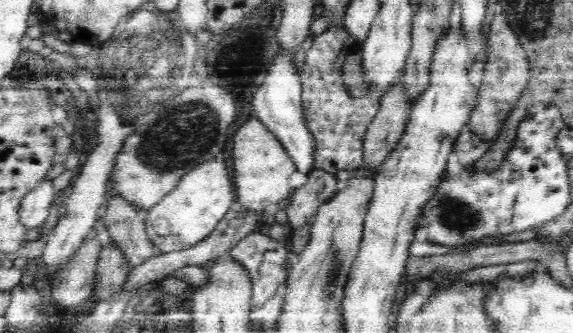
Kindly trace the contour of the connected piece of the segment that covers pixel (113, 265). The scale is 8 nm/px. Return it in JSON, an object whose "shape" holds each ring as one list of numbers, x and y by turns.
{"shape":[[111,241,105,244,97,263,93,299,103,301,112,298,127,281,130,271,121,248,117,248]]}

